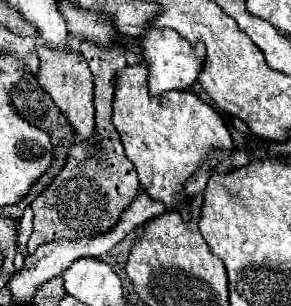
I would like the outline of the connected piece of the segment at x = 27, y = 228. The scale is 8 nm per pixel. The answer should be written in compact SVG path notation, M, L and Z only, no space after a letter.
M28 206L22 218L20 219L19 224L19 236L18 236L18 253L21 253L25 258L28 256L27 254L27 243L29 237L33 230L33 218L34 214L30 206Z

